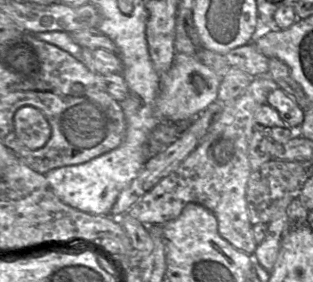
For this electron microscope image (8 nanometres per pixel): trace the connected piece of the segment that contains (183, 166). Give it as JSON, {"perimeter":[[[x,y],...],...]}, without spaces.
{"perimeter":[[[268,74],[255,76],[237,98],[222,104],[199,145],[175,170],[133,204],[127,213],[146,226],[163,225],[178,218],[188,203],[197,203],[215,215],[217,229],[222,238],[234,248],[253,254],[257,245],[246,204],[246,188],[251,174],[248,146],[254,131],[255,115],[266,104],[269,93],[275,88],[277,84]]]}

